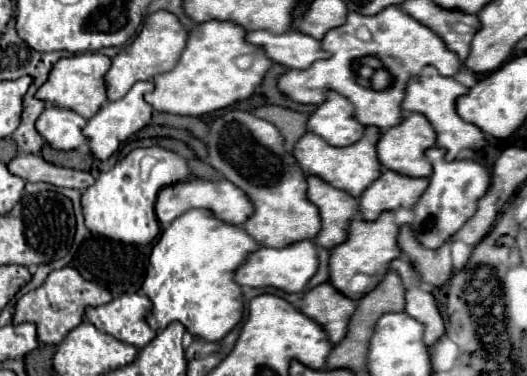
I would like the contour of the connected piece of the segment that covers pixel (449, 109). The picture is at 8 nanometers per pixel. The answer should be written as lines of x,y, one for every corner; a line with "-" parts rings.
427,66
427,68
423,68
421,74
413,76
407,82
405,98
403,98
403,104
401,104
401,108
405,112
419,112
431,122
433,130
437,132
437,146
445,150
447,160
455,160
457,152
463,150
463,148
479,150
479,148
483,148
487,144
483,132
477,126
467,124
465,120
461,120
457,110
455,110
455,100
459,96
463,96
463,94
467,94
467,88
463,84
459,84
455,78
441,76
433,66

